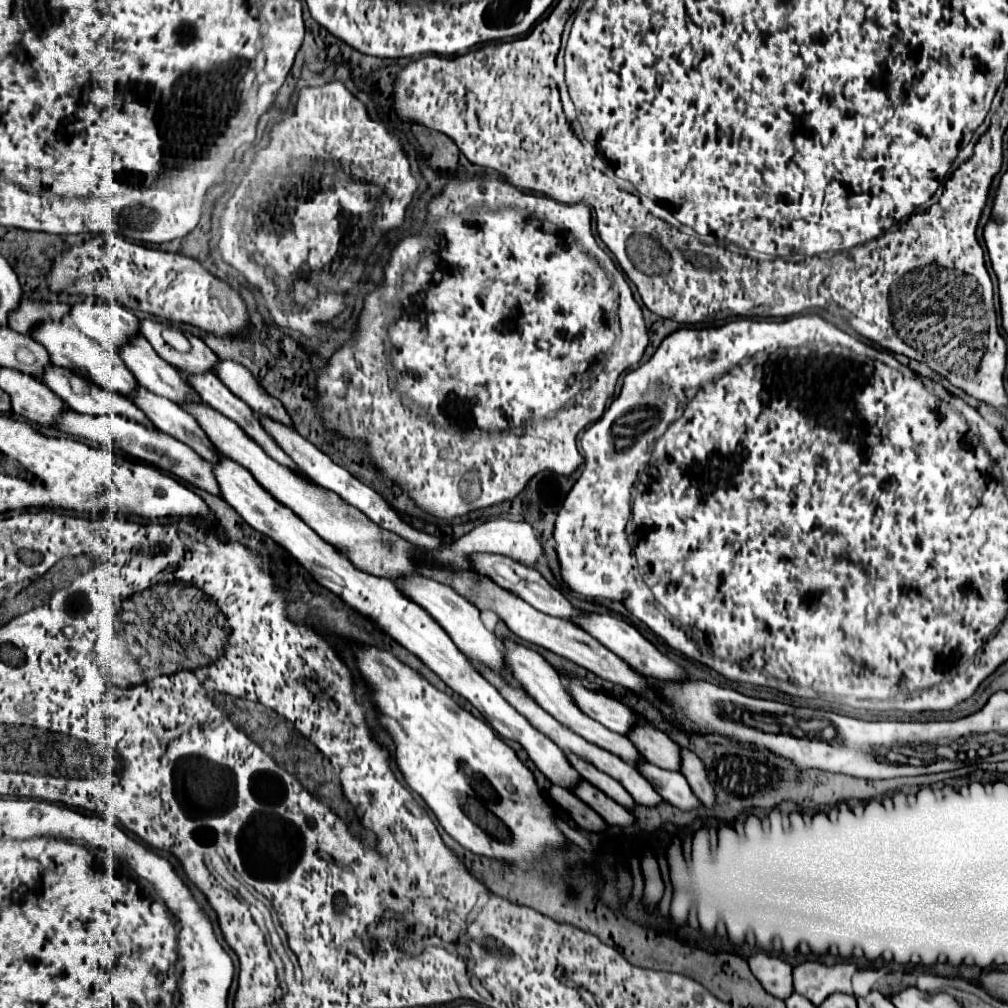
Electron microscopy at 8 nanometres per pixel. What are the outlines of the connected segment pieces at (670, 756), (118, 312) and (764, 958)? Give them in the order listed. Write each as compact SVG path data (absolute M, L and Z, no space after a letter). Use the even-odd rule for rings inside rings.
M639 725L635 733L629 733L635 745L643 749L643 757L647 757L649 763L659 765L667 771L679 771L681 769L681 747L671 741L663 731L655 729L653 725Z
M91 299L73 303L69 319L81 333L111 349L127 343L131 333L137 333L137 317L125 307L115 307L111 303Z
M755 953L749 957L749 967L753 975L761 981L765 991L779 999L787 999L793 993L791 965L779 957L767 953Z

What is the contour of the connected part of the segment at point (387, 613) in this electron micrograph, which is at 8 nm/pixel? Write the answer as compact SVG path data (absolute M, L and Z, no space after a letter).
M217 455L213 465L213 475L219 483L219 491L223 499L259 533L271 537L277 541L281 547L285 547L307 571L315 577L315 581L335 595L339 595L347 605L357 609L359 613L367 615L375 625L379 625L387 635L391 635L397 643L401 643L405 649L415 653L431 671L435 671L455 693L463 695L479 713L489 721L489 725L505 739L513 739L523 745L523 749L529 753L531 761L537 765L537 769L553 783L559 787L565 787L573 791L583 777L575 771L575 767L569 763L567 753L559 749L555 741L551 741L547 735L539 733L513 705L509 705L503 695L467 661L467 657L455 647L451 637L443 631L443 627L437 625L437 621L415 601L411 601L393 581L387 581L383 577L369 575L365 571L359 571L343 553L337 549L331 549L313 529L307 529L307 525L283 503L279 503L271 493L267 493L255 477L243 465L235 463L233 459L225 455Z

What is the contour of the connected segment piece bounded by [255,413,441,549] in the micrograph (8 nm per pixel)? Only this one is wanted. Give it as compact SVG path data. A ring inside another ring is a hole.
M255 413L255 417L259 419L261 427L275 439L275 443L293 459L293 463L307 477L311 477L311 481L315 481L317 485L327 485L327 489L335 489L335 493L339 493L341 497L347 497L347 501L351 501L351 505L355 505L357 509L363 509L363 513L367 513L375 523L383 525L383 529L391 529L393 533L399 533L401 537L407 537L407 541L415 541L415 545L423 545L423 547L429 547L429 549L433 549L435 545L441 545L441 541L437 537L427 535L427 533L421 533L421 531L409 527L405 521L401 521L399 515L387 505L387 501L379 493L375 493L371 487L367 487L365 483L361 483L357 477L353 477L341 465L333 463L323 451L319 451L313 443L309 443L305 437L301 437L297 433L297 429L293 429L291 425L285 425L285 423L281 423L281 421L277 421L277 419L269 417L269 415L263 415L263 413Z

